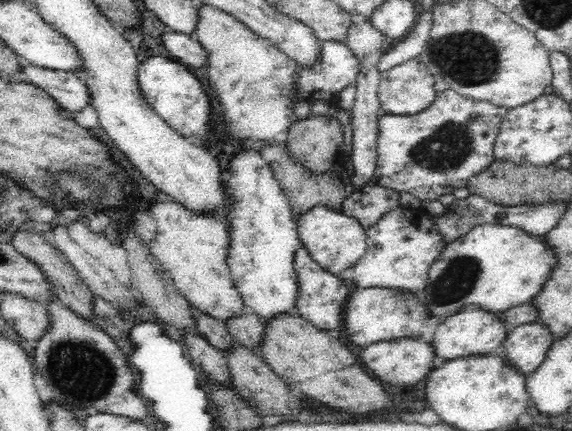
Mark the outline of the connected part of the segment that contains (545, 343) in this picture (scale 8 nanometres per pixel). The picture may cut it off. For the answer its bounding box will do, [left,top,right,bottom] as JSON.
[499,321,555,376]

